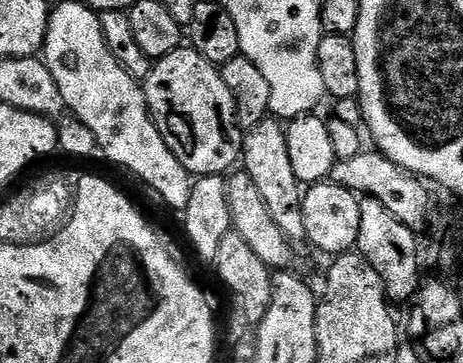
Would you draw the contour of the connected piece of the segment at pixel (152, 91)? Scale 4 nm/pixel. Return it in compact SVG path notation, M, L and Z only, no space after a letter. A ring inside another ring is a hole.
M189 46L177 48L172 54L153 61L144 87L146 105L150 117L154 119L156 130L160 130L164 142L168 142L168 150L176 154L176 158L187 172L195 177L222 176L235 167L234 163L236 165L239 163L244 130L238 125L238 108L234 104L228 86L224 86L221 71L215 64L208 62L208 58L204 58L195 48Z

